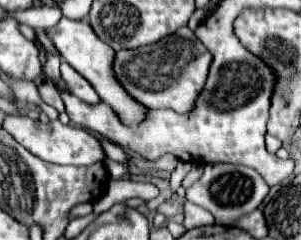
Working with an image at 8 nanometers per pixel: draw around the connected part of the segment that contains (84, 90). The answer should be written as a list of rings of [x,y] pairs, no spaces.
[[[62,60],[60,64],[60,73],[63,75],[63,79],[69,83],[71,93],[73,93],[75,97],[79,97],[81,101],[87,101],[87,103],[99,103],[99,95],[95,93],[95,89],[91,87],[91,83],[89,83],[87,79],[83,79],[83,77],[64,60]]]

